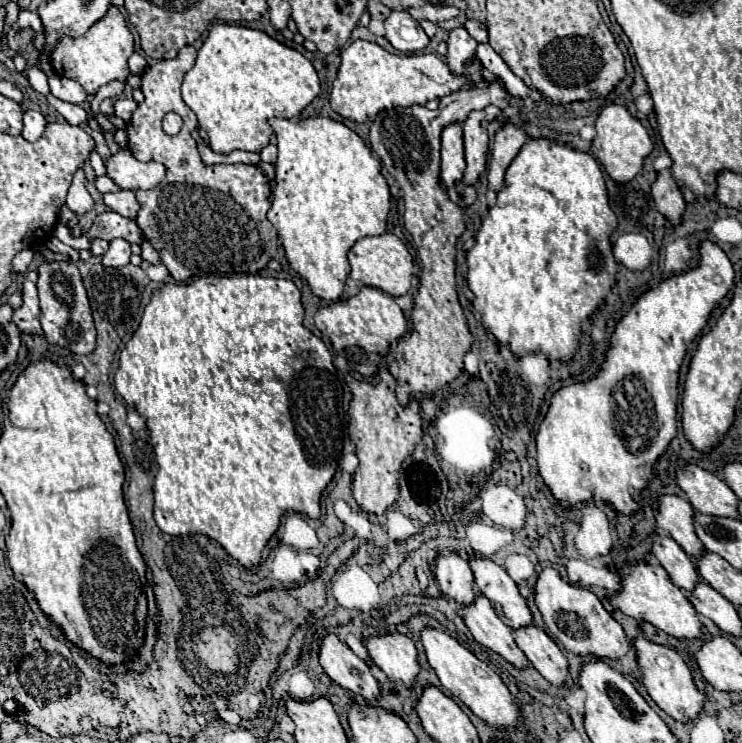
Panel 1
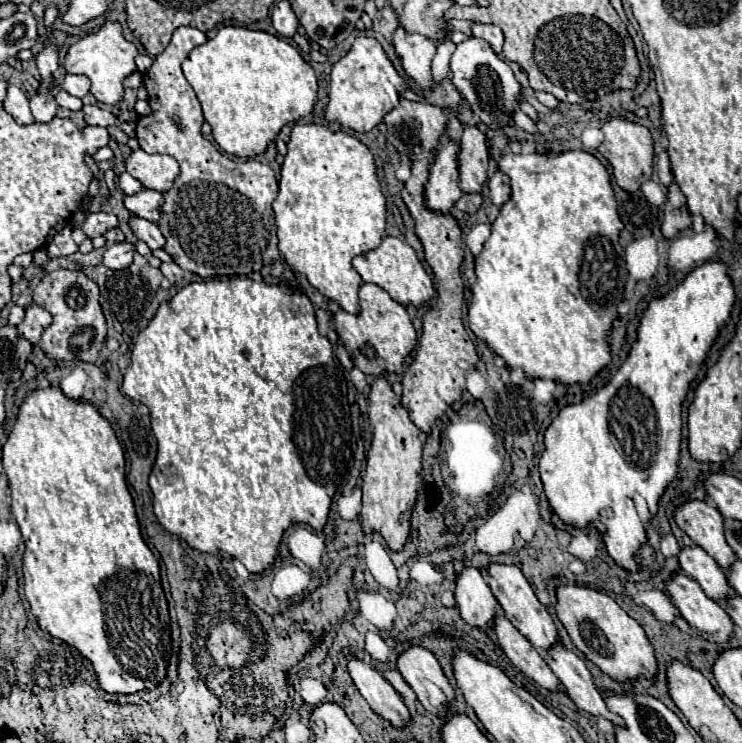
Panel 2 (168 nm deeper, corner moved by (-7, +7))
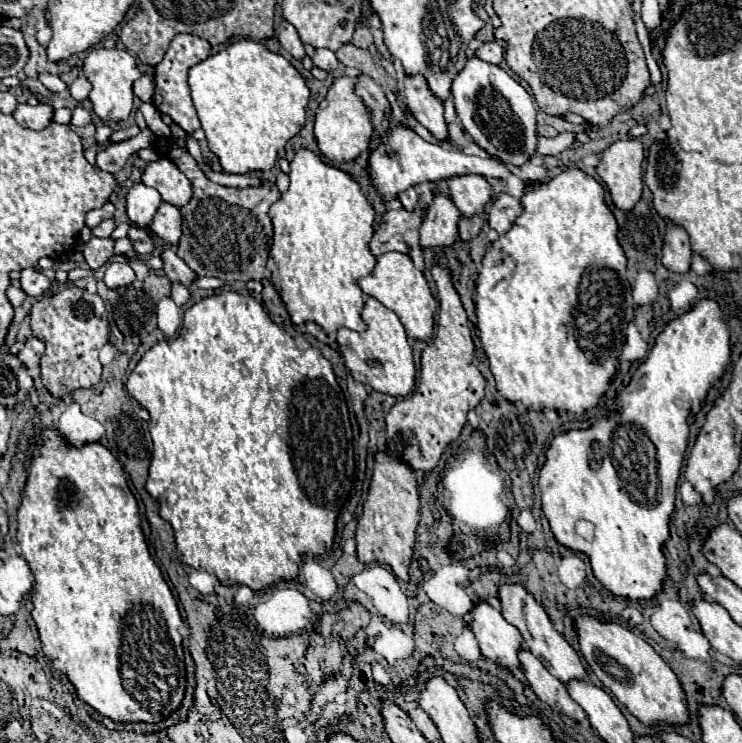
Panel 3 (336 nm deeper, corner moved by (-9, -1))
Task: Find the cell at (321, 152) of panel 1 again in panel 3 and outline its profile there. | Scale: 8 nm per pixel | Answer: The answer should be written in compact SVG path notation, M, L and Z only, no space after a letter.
M299 148L295 152L291 160L289 178L291 184L287 192L283 192L283 196L269 210L269 214L273 214L271 220L275 236L267 268L271 270L275 288L279 290L293 324L317 322L327 334L335 334L343 326L357 332L365 332L367 326L361 320L363 292L357 286L357 280L371 274L375 266L375 256L369 250L369 242L375 232L375 208L349 172L323 162L315 152L307 148Z

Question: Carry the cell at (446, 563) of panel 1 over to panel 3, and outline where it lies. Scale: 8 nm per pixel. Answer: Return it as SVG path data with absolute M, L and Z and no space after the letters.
M481 600L471 610L471 632L475 634L481 654L497 662L499 666L517 666L517 652L523 646L523 638L519 630L509 624L503 614L493 608L489 602Z

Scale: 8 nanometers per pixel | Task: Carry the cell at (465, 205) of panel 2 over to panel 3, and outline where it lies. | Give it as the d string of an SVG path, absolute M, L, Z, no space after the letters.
M475 214L475 216L471 216L471 218L465 218L465 216L463 216L463 218L459 220L459 236L461 236L461 240L471 240L471 238L475 238L475 236L479 234L481 226L483 226L483 220L481 220L479 214Z

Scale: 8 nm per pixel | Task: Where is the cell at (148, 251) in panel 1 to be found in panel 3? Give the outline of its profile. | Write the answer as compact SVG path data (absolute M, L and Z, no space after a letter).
M173 282L173 284L171 284L171 298L175 300L177 306L183 306L183 304L191 298L189 288L187 288L185 284L181 284L181 282Z

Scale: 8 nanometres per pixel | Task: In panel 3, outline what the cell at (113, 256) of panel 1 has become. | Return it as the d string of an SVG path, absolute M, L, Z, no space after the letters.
M113 262L109 264L103 282L109 288L119 288L119 286L127 286L131 284L131 280L135 280L135 272L131 270L131 266L127 262Z

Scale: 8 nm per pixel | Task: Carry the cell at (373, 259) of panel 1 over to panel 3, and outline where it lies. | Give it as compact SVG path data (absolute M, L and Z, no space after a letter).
M385 252L377 258L375 270L359 280L361 290L367 296L377 298L383 306L393 310L401 324L405 326L407 334L415 340L427 340L433 334L433 316L437 310L437 300L431 294L431 288L421 270L415 268L411 258L403 252Z

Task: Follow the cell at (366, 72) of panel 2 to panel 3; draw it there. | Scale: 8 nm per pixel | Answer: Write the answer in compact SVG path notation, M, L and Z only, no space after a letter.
M357 76L335 78L327 96L319 104L319 110L315 116L317 146L331 160L349 162L349 160L359 158L361 152L367 150L367 142L375 134L375 128L371 122L371 112L369 112L367 104L355 94L355 86L357 86Z

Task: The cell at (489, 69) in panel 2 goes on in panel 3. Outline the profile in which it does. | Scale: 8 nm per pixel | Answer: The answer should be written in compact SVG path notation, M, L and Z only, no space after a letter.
M469 56L463 70L453 80L451 94L465 132L491 156L497 156L507 166L521 166L535 154L537 136L533 98L503 68L477 56Z

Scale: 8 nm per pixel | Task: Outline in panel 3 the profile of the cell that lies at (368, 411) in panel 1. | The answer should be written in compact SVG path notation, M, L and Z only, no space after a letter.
M379 450L375 454L375 468L371 476L371 486L367 492L367 500L363 504L363 514L357 524L357 558L361 562L379 562L389 564L397 578L403 582L409 580L409 562L413 556L415 530L419 524L419 488L417 488L417 472L395 458L389 450Z

